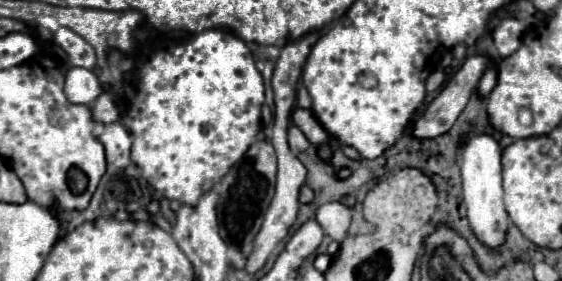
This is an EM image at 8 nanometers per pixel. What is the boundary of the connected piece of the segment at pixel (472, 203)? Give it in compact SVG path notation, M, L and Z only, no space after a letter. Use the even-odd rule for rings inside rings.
M483 134L467 138L465 144L457 146L457 152L461 156L463 204L467 210L471 232L483 246L495 250L505 244L505 236L511 226L509 214L503 205L501 147L492 136Z

